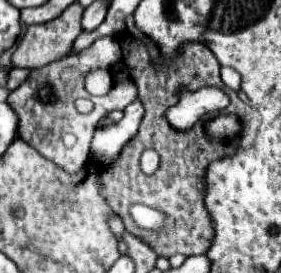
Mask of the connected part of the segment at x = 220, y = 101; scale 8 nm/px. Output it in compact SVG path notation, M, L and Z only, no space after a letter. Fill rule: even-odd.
M180 88L178 104L168 108L166 118L176 130L190 130L204 114L224 110L228 102L228 96L220 88L200 88L198 92Z

